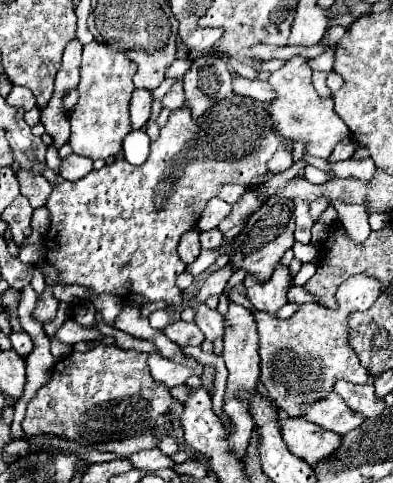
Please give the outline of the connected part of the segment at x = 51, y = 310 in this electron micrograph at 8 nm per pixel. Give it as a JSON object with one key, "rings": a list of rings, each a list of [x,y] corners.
{"rings":[[[46,283],[44,291],[38,295],[38,303],[36,303],[36,307],[34,307],[32,317],[34,317],[38,323],[46,323],[46,321],[50,321],[50,319],[56,317],[58,305],[60,305],[60,301],[54,297],[52,285]]]}

